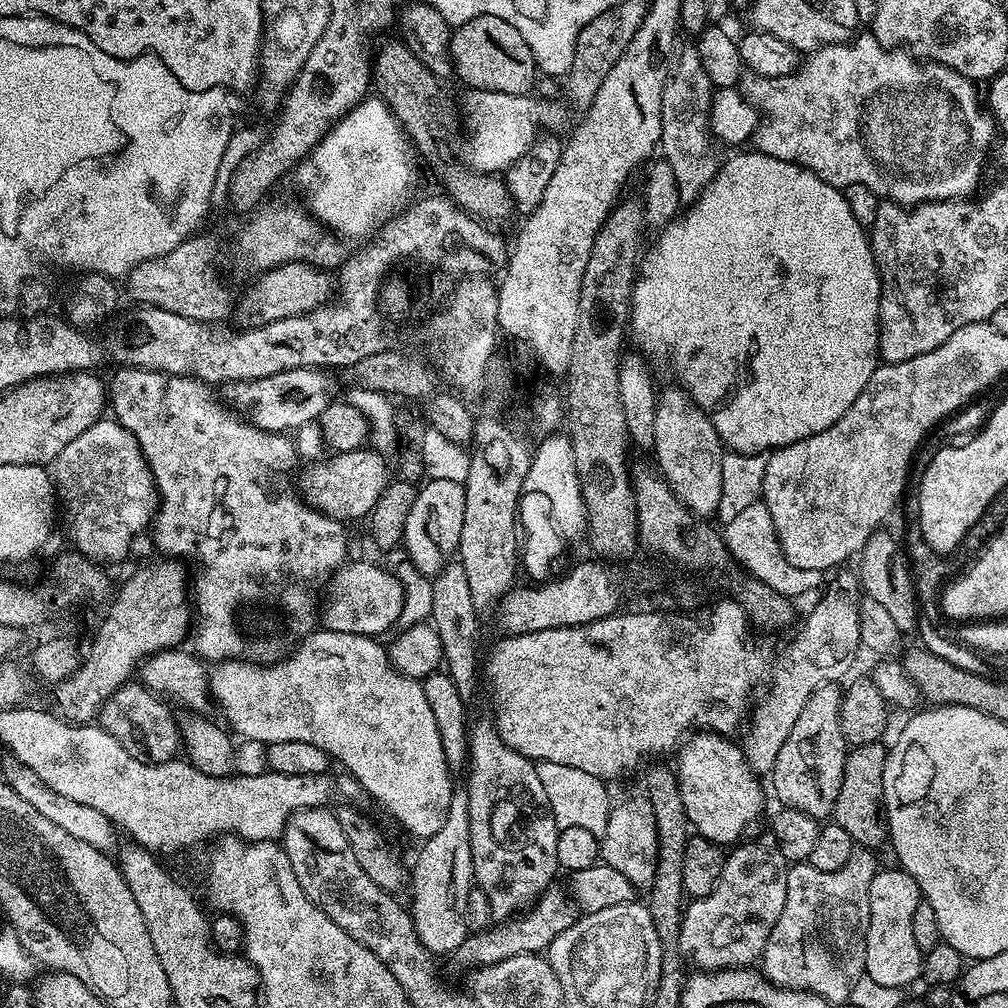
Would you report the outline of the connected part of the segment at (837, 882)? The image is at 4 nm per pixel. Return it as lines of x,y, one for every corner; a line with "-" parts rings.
857,847
848,861
831,870
807,862
789,867
786,906
782,906
762,953
762,971
771,984
812,992
833,1006
851,1001
854,982
866,975
868,891
878,871
876,856
875,851

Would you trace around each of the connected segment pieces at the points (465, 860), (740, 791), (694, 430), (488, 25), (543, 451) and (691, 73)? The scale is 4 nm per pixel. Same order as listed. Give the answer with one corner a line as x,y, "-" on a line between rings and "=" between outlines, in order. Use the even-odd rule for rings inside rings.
453,791
442,830
427,837
423,844
424,849
417,854
416,861
410,864
412,921
422,946
426,946
433,957
447,957
456,952
458,946
462,946
470,931
466,920
466,902
474,887
474,866
470,854
470,802
467,791
=
697,731
681,743
674,763
689,825
695,835
704,836
721,846
735,845
745,835
743,832
764,812
761,777
752,771
744,757
743,747
732,742
718,732
=
678,386
662,388
657,395
652,454
656,456
654,462
660,474
687,508
701,518
708,518
708,515
712,516
717,511
722,494
724,443
707,413
=
482,13
459,25
451,33
448,44
451,71
469,89
477,92
501,92
522,96
533,91
532,83
538,77
536,59
526,46
526,38
506,22
506,18
494,18
494,14
=
565,435
552,436
538,450
535,449
520,495
518,516
556,516
567,534
585,531
587,512
580,493
580,476
577,474
572,444
=
688,46
669,60
662,94
662,134
659,149
677,179
681,203
695,203
721,166
714,148
709,111
712,108
713,86
702,66
695,47

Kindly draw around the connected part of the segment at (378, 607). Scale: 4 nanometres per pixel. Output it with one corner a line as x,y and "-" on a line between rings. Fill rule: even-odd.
349,559
326,580
328,608
322,614
323,627
334,633
362,634
383,637
387,628
397,627
402,614
404,588
395,571
379,568
366,560

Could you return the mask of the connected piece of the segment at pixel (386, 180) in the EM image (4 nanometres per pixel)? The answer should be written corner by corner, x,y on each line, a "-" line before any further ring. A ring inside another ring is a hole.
365,98
361,100
355,108
351,108
342,119
336,121
336,123
325,132
324,137
312,147
312,153
310,153
309,156
305,156
304,159
296,165
294,175
296,175
297,186
300,187
302,191
308,192
308,204
306,203
307,211
311,213
325,229
331,230
341,237
349,236
350,239
356,240
359,236
365,236
364,238
371,237
384,221
391,220
393,216
401,211
402,205
405,203
403,200
411,194
412,187
416,184
416,164
412,161
412,156
414,157
414,152
410,147
408,134
400,124
400,121
397,120
396,115
388,108
388,105
379,98

